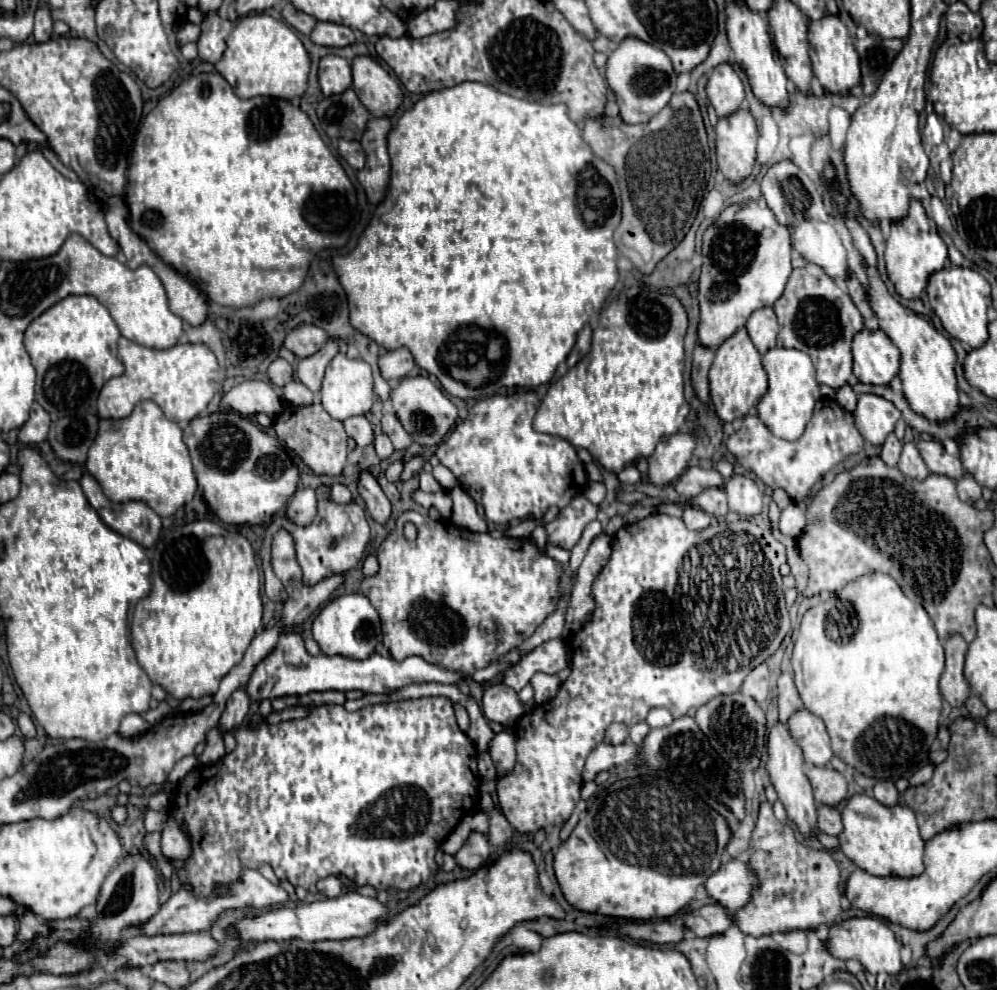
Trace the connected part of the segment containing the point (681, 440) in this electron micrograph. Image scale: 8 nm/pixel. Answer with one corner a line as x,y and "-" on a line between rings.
669,435
657,443
655,453
649,457
647,479
651,485
669,485
683,475
687,461
695,449
691,435

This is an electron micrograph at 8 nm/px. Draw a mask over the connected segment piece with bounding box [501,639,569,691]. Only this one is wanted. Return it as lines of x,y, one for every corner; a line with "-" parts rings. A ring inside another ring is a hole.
551,639
535,647
515,667
507,669
501,683
507,683
515,691
521,691
535,673
559,673
569,663
569,649
563,639

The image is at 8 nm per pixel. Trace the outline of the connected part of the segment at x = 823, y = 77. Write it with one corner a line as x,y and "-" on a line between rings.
827,15
819,21
809,21
809,55
813,73
825,91
831,91
833,95
847,95
851,89
861,85
863,77
859,71
859,55
847,33
847,27
839,21
839,17

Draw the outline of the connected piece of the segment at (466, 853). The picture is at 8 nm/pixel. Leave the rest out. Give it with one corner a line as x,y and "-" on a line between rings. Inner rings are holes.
473,831
469,835
469,839
465,841
465,845
457,851
455,859
465,869
479,869
481,865
485,865
489,855
491,855
491,845
489,845
487,837
483,833

